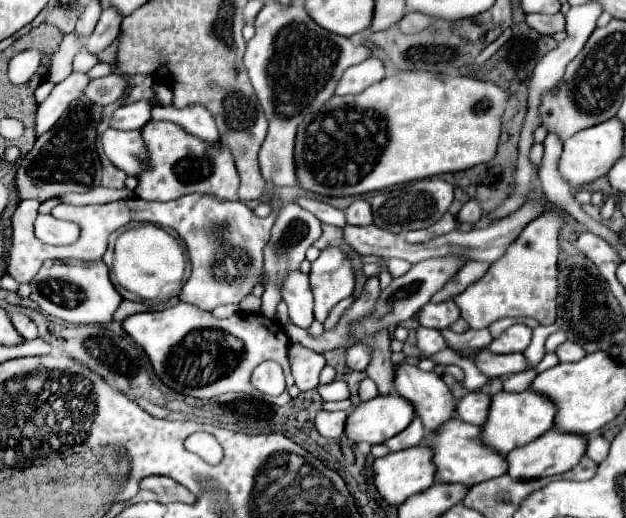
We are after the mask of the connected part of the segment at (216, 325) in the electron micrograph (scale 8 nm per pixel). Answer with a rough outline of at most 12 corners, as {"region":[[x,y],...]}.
{"region":[[194,305],[130,315],[124,331],[178,393],[242,391],[262,361],[280,363],[276,319],[216,319]]}

